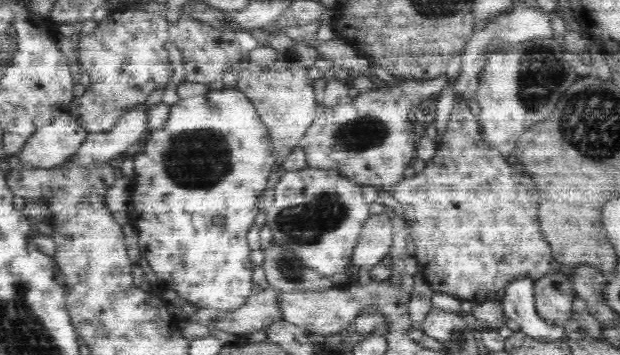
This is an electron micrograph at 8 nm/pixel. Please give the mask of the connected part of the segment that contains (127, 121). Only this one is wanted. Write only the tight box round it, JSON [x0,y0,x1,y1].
[70,102,148,164]

